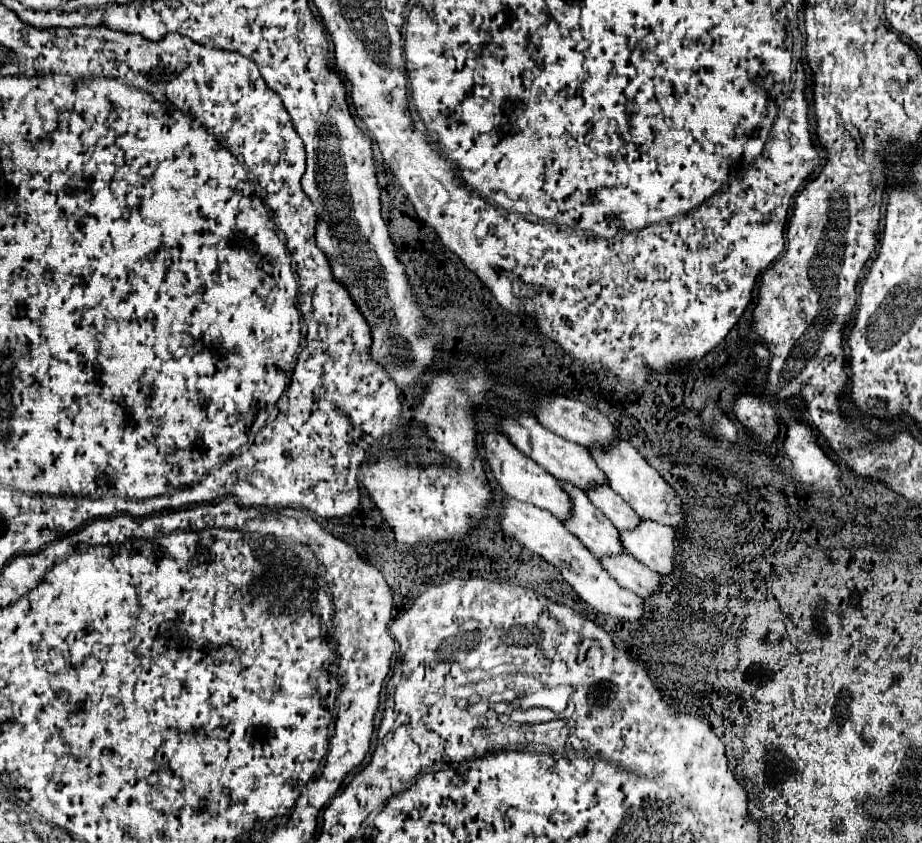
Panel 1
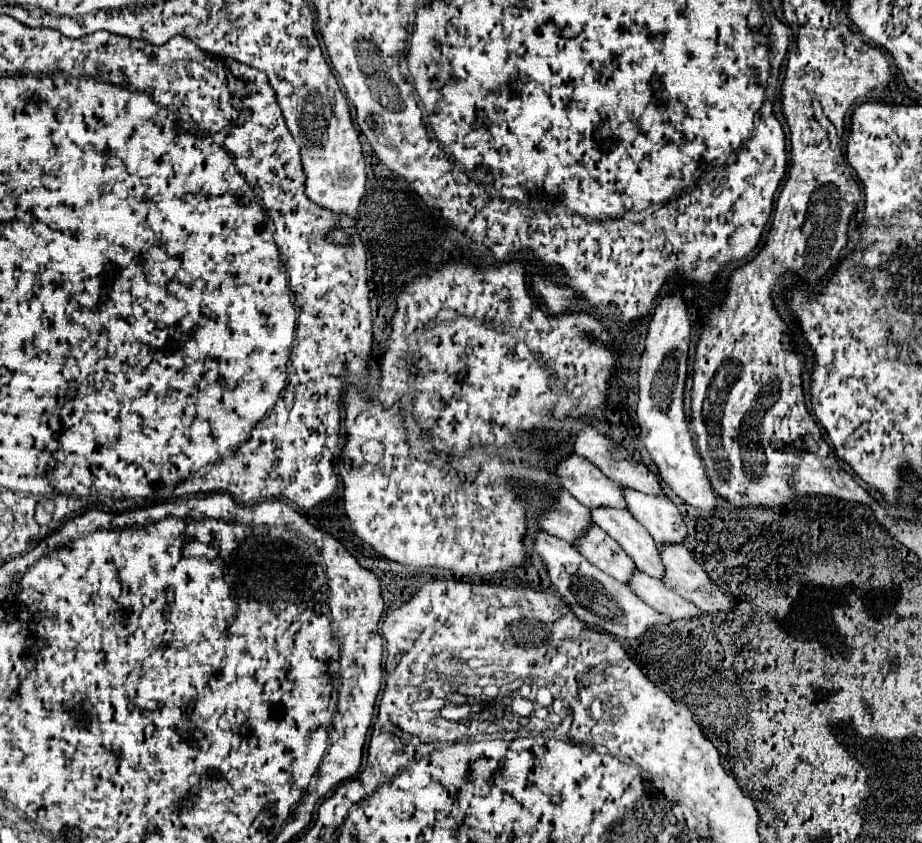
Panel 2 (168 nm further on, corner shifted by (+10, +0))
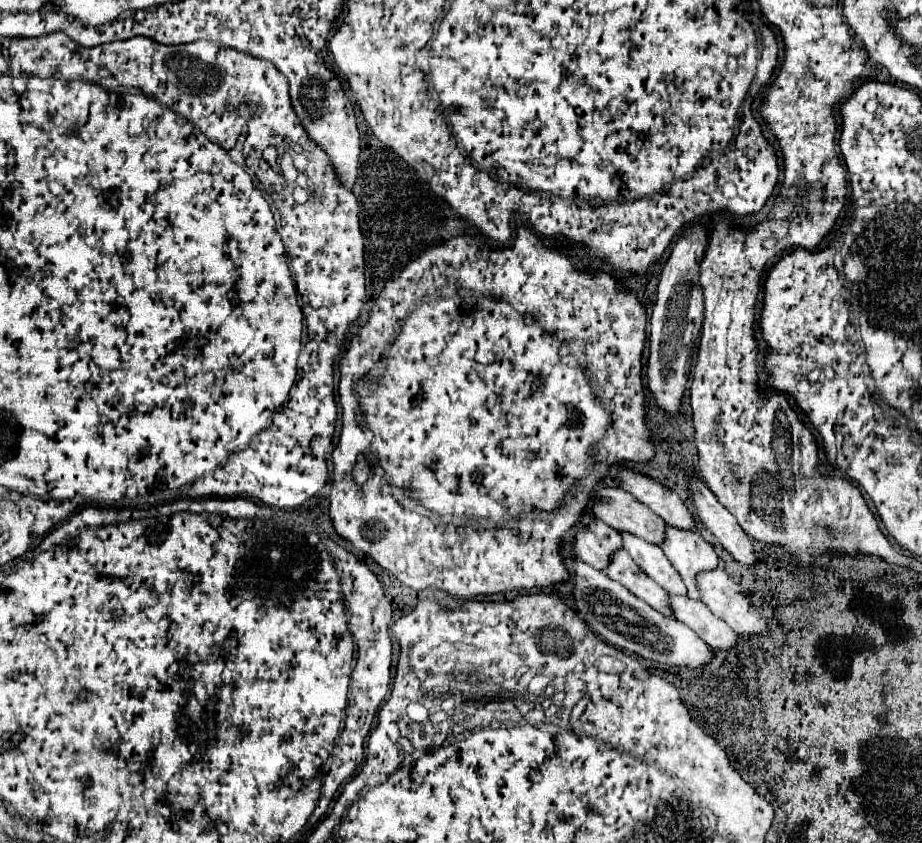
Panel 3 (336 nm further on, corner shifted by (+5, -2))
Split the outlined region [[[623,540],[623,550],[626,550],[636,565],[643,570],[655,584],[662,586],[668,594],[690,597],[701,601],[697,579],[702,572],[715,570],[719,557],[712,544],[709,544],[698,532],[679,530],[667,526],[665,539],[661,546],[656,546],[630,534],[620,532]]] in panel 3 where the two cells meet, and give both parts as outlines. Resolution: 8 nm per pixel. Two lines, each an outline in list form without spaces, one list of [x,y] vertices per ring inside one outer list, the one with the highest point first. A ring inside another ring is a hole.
[[[667,526],[661,550],[672,566],[678,570],[687,588],[687,597],[701,601],[697,579],[702,572],[715,570],[719,557],[712,544],[698,532],[679,530]]]
[[[629,532],[619,534],[623,540],[623,550],[630,554],[636,565],[652,578],[655,584],[662,586],[668,594],[687,597],[682,576],[672,566],[661,546],[652,545]]]

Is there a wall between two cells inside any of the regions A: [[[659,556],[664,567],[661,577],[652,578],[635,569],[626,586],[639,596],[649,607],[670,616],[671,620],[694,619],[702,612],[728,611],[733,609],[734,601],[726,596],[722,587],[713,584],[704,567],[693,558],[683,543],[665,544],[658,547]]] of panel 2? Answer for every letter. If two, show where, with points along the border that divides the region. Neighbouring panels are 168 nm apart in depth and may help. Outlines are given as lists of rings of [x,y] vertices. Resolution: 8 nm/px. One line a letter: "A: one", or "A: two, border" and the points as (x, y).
A: two, border (658, 578), (672, 591), (685, 599), (689, 599), (702, 611)

